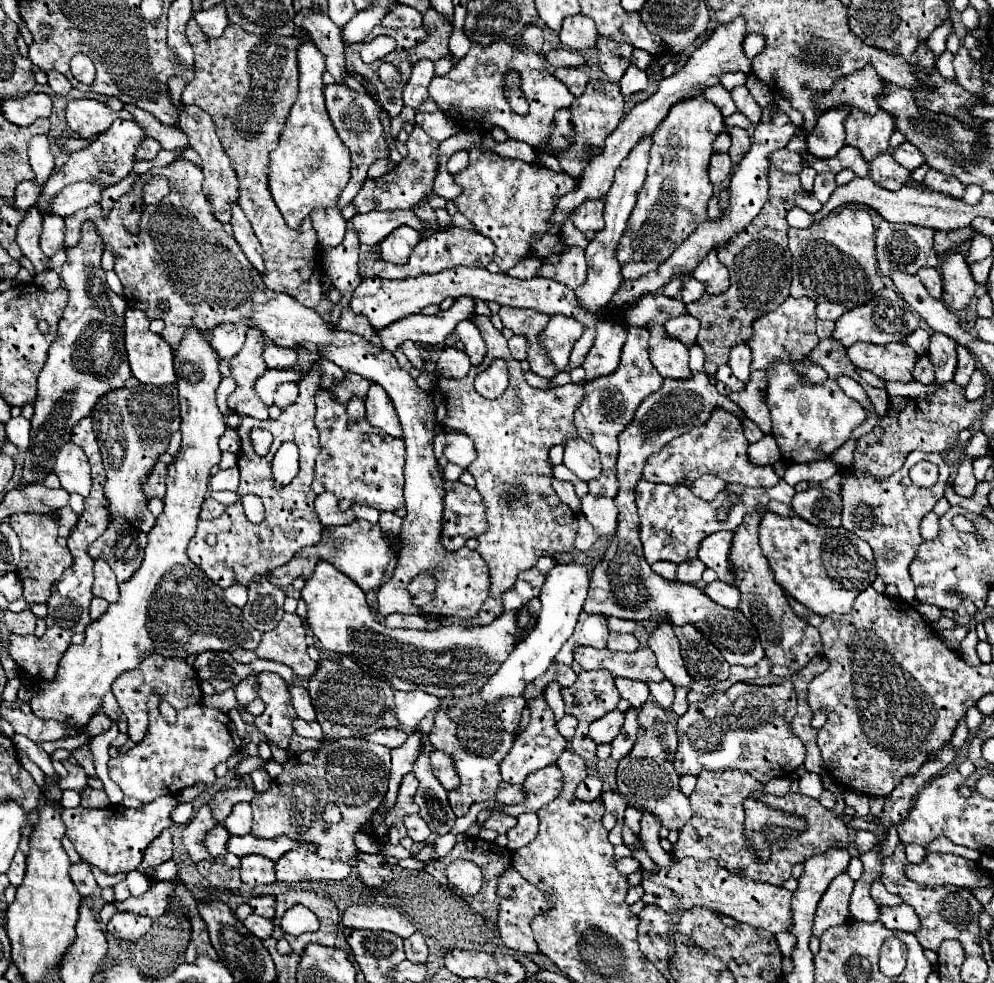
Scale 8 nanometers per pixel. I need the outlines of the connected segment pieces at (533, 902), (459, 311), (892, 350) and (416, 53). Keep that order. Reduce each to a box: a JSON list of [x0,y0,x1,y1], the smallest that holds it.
[[499,869,551,955],[375,297,475,353],[847,343,919,381],[409,9,451,63]]

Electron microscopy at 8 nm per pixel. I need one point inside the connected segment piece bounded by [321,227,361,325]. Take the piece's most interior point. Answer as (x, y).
(342, 262)

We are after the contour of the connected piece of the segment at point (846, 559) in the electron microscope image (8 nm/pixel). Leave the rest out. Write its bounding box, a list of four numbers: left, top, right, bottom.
[759,513,877,615]

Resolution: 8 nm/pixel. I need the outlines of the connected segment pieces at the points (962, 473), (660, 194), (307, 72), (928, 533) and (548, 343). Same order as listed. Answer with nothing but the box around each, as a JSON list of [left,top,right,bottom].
[[953,459,975,497],[617,93,723,265],[267,31,349,227],[921,513,939,541],[539,315,583,371]]

